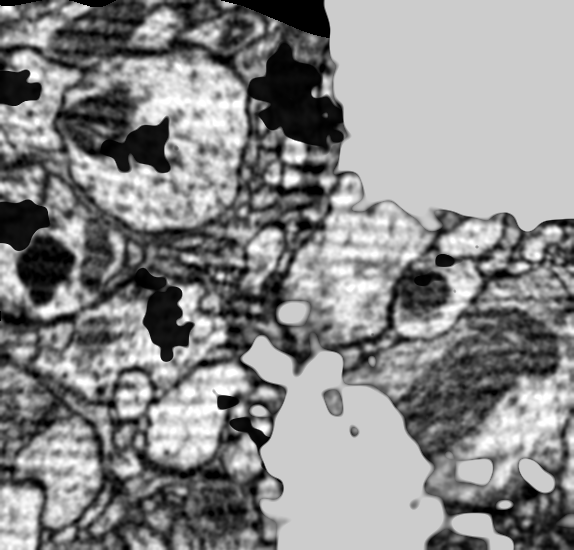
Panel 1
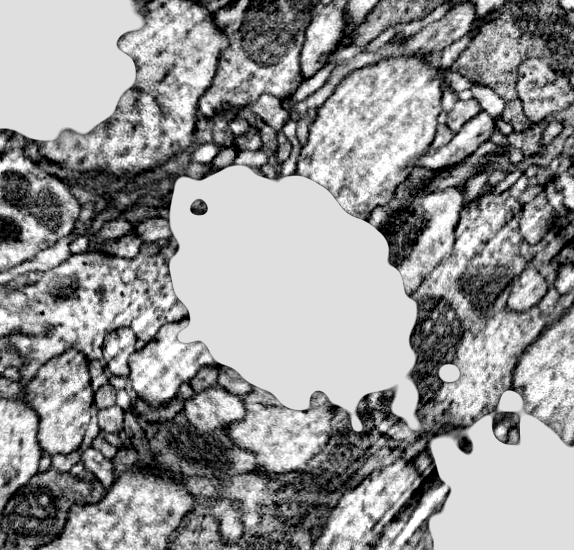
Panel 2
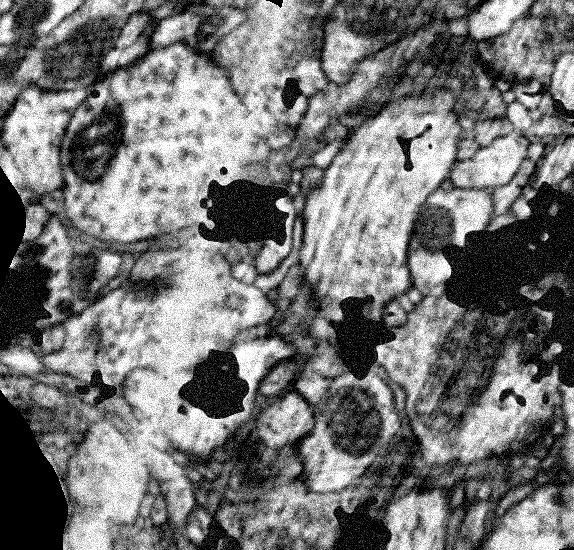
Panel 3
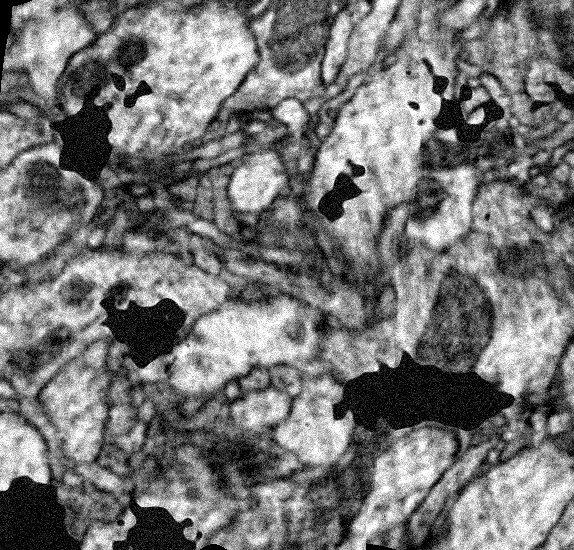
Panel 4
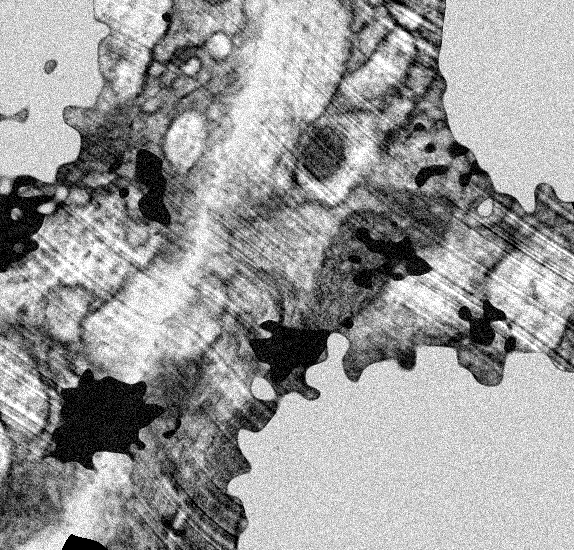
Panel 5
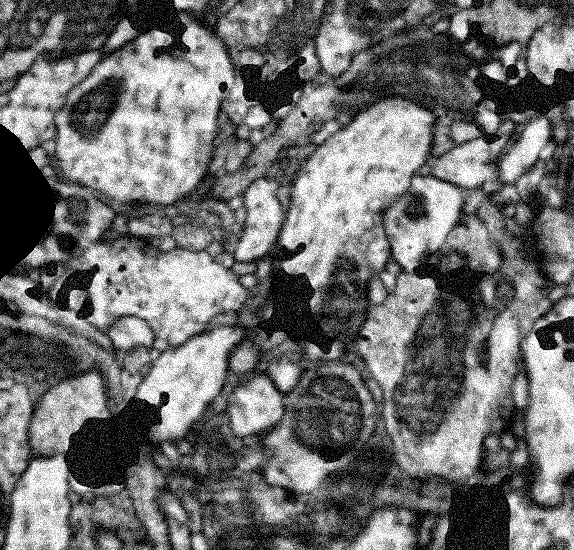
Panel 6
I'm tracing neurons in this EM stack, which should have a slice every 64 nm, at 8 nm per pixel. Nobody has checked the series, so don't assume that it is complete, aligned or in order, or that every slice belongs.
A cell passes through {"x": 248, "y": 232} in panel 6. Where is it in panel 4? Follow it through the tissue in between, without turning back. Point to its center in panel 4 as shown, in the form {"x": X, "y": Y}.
{"x": 258, "y": 180}

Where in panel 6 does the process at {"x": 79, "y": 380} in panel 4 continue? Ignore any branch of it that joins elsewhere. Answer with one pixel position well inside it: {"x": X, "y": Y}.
{"x": 75, "y": 417}

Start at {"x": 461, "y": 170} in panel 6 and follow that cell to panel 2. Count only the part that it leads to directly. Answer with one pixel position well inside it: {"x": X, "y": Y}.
{"x": 478, "y": 130}

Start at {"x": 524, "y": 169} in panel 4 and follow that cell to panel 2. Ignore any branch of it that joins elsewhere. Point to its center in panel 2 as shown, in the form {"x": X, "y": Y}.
{"x": 507, "y": 184}

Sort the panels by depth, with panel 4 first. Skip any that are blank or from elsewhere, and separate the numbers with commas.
4, 2, 5, 1, 3, 6

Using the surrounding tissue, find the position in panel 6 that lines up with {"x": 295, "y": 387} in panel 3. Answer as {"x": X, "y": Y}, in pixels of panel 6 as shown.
{"x": 269, "y": 368}

